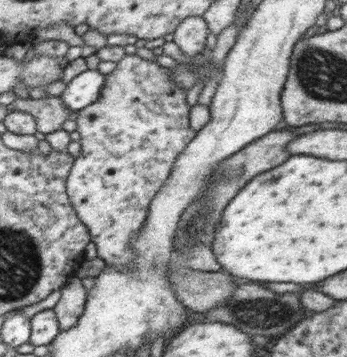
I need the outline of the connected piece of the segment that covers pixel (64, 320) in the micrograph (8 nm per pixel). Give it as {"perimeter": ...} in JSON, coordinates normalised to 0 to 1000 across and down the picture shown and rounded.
{"perimeter":[[[202,776],[173,815],[173,835],[150,863],[164,894],[173,927],[205,922],[239,877],[248,810],[233,798],[233,784]]]}

